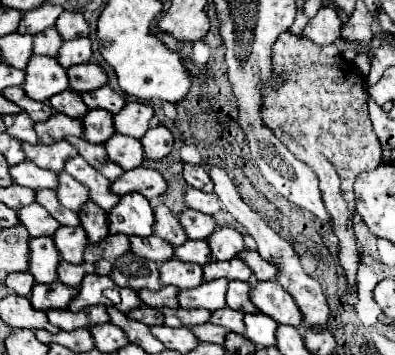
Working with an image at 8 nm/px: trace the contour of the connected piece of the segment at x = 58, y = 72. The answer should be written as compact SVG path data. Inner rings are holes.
M32 56L26 64L26 80L22 84L28 98L46 102L50 96L68 88L66 70L52 56Z

